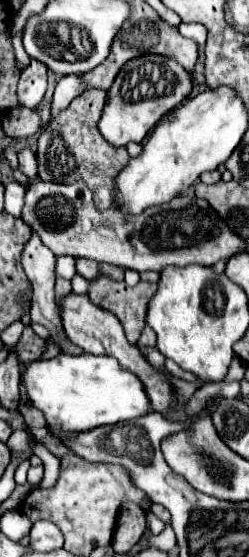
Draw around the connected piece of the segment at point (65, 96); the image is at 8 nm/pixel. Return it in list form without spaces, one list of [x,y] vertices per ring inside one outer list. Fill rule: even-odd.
[[[71,74],[71,76],[63,76],[55,88],[55,94],[53,94],[53,102],[51,102],[51,118],[57,116],[57,112],[61,112],[63,108],[69,106],[69,102],[79,96],[83,90],[81,86],[81,78]]]

